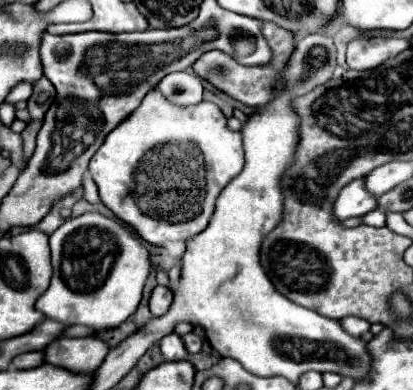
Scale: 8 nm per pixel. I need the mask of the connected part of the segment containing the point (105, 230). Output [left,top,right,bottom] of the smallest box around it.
[35,212,151,332]

